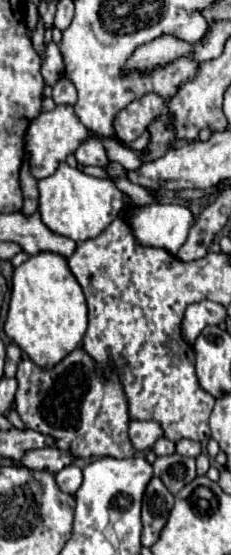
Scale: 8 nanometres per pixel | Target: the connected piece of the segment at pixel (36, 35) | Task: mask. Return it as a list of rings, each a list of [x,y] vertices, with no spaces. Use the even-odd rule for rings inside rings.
[[[40,16],[37,27],[35,31],[31,34],[33,47],[40,56],[40,58],[44,57],[44,32],[45,29],[43,26],[42,17]]]

